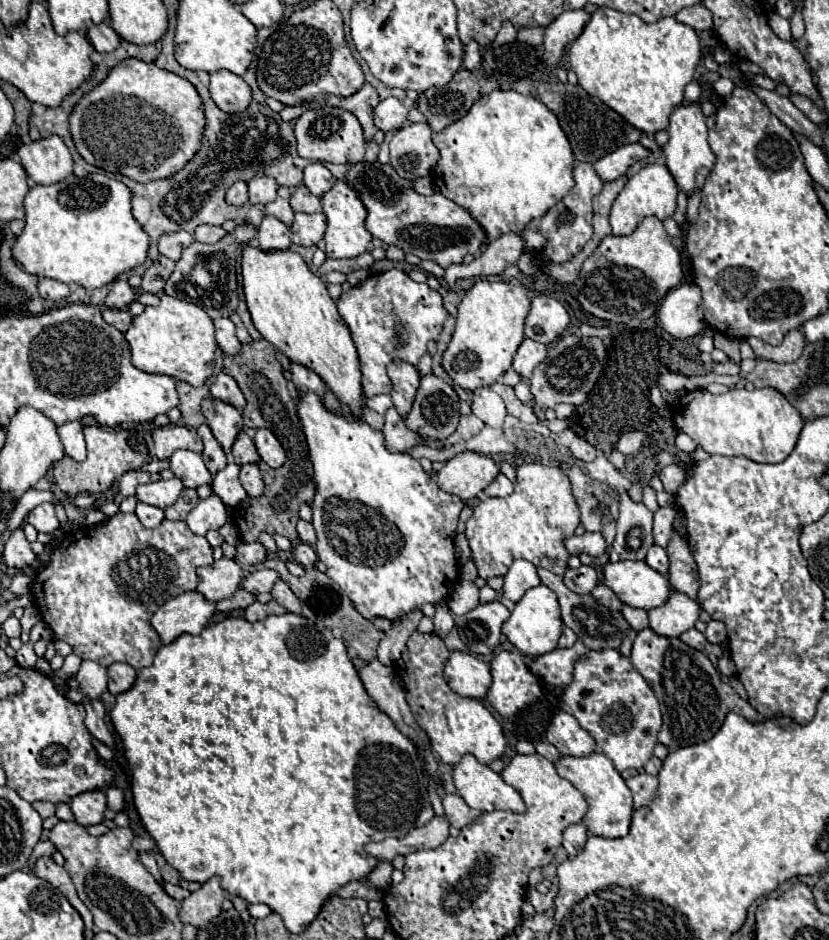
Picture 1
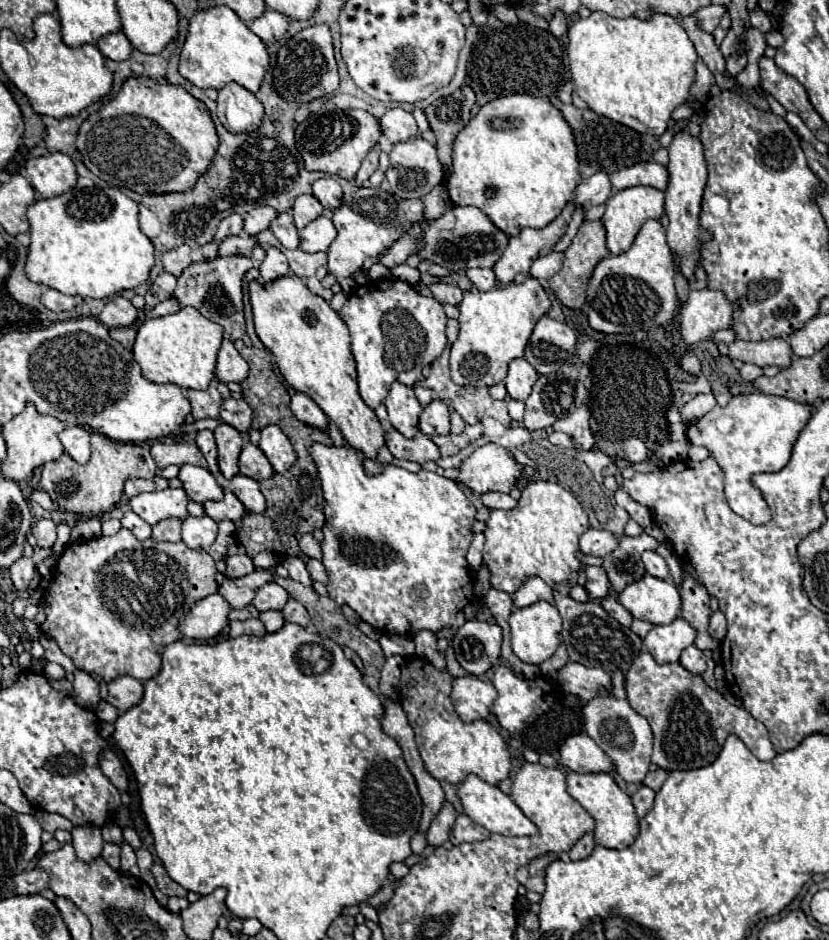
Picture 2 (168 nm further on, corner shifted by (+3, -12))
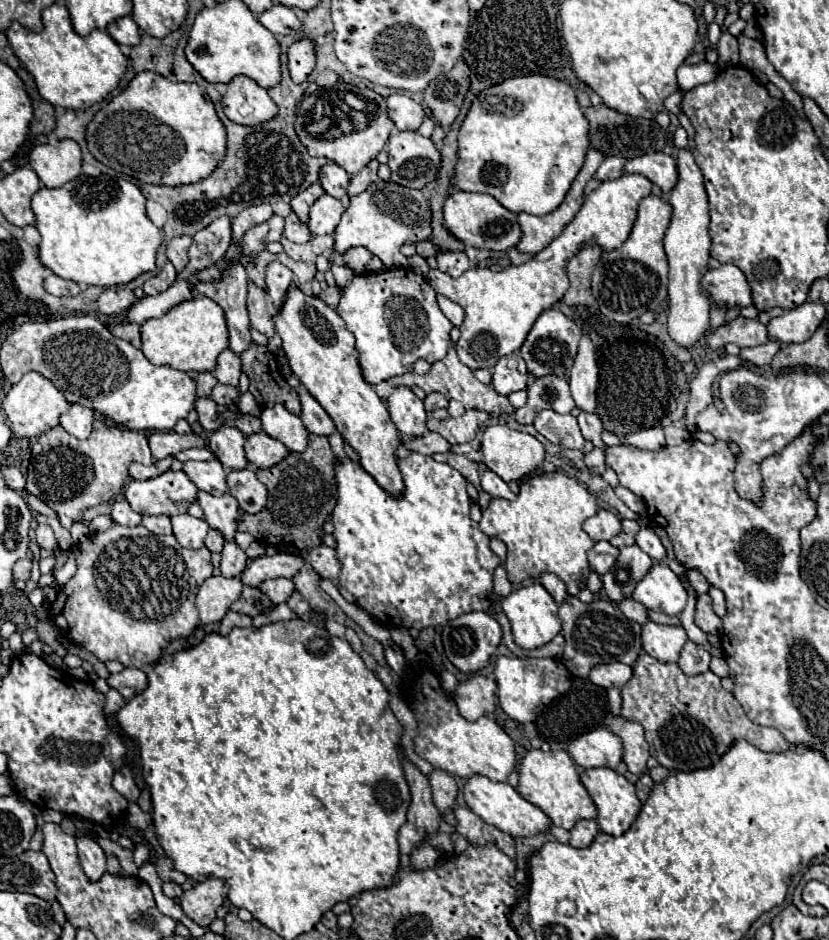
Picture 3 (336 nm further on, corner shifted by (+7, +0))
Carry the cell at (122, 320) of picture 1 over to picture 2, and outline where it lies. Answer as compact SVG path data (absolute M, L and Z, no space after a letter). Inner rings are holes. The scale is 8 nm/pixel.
M119 327L119 329L109 329L109 335L119 341L125 349L131 349L135 343L135 335L137 331L133 327Z

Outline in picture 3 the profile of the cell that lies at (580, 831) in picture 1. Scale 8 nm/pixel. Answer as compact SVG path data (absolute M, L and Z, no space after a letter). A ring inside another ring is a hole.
M595 819L589 821L579 821L573 829L571 829L571 845L573 847L589 847L593 843L593 839L599 833L599 825Z

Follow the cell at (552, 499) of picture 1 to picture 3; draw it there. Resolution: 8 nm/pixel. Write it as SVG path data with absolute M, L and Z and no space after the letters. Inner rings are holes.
M553 471L525 477L517 501L491 499L483 509L481 531L507 545L505 571L511 583L527 583L541 573L555 573L567 587L569 595L579 595L585 587L585 579L591 571L587 563L587 551L593 547L589 535L581 529L581 523L599 511L595 497L581 487L575 479Z

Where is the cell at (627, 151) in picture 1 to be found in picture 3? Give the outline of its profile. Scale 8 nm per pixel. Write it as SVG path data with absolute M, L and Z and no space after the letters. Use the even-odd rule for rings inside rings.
M651 153L651 155L641 155L635 159L629 159L623 167L625 173L639 173L645 175L649 181L659 185L663 193L667 195L673 185L677 183L677 163L675 157L665 155L665 153Z

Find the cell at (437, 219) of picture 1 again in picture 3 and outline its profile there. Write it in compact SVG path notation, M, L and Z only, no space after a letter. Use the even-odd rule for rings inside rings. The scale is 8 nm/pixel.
M455 191L453 195L449 195L445 199L443 225L453 237L457 237L461 243L465 243L469 247L475 247L475 249L507 251L515 245L515 241L519 241L517 215L503 209L491 195Z

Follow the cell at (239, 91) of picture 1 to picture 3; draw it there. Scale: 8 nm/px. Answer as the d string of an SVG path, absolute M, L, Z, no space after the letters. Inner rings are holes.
M237 75L227 83L227 93L221 103L225 115L239 125L257 125L277 113L277 105L267 91L245 75Z

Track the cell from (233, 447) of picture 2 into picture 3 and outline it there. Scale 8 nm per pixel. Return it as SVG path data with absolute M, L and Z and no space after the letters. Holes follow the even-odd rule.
M221 425L209 437L209 449L217 455L217 459L227 471L247 467L243 443L245 443L245 435L233 425Z

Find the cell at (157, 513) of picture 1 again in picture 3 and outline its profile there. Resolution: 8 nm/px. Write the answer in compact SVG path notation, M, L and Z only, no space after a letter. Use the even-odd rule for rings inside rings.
M121 499L121 501L115 501L113 503L113 511L111 511L111 519L119 525L127 525L127 527L135 527L135 525L141 525L141 515L135 513L131 509L131 505Z

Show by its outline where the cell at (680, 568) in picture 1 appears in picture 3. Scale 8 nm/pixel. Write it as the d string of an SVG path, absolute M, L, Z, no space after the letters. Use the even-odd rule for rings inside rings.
M699 595L697 597L697 607L695 607L695 625L701 627L709 635L719 635L723 631L721 619L713 613L711 609L711 597L709 595Z

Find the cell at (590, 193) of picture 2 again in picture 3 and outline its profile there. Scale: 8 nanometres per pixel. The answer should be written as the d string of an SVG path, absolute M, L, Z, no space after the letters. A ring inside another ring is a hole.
M607 157L599 169L595 171L593 179L597 181L603 181L603 179L619 179L623 175L623 165L625 165L625 159L619 159L619 157Z

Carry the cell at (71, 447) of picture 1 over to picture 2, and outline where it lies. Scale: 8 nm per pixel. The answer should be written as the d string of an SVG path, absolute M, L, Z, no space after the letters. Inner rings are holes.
M69 425L63 433L59 433L59 439L65 447L65 451L81 465L85 465L91 459L91 443L89 443L89 431L85 427Z

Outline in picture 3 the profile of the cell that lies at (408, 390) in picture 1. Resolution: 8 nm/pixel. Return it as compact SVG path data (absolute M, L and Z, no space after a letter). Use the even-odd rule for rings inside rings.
M395 387L387 399L387 409L403 437L419 437L425 433L427 413L423 409L423 401L417 399L409 387Z

